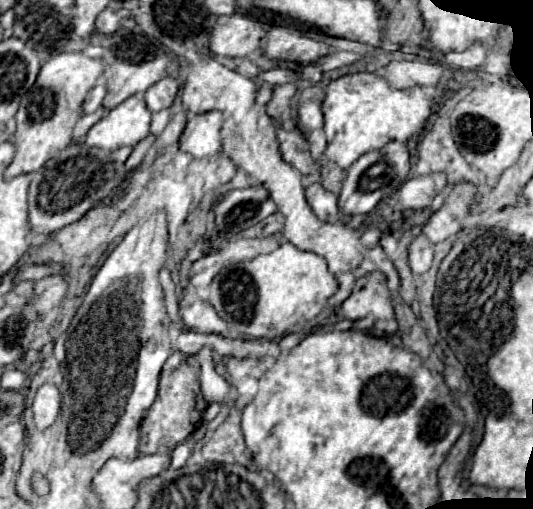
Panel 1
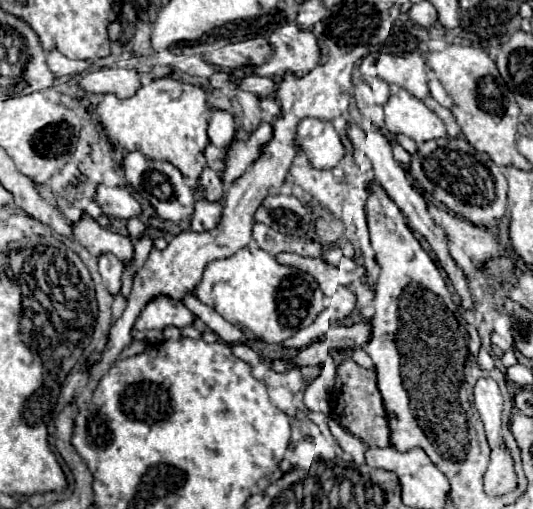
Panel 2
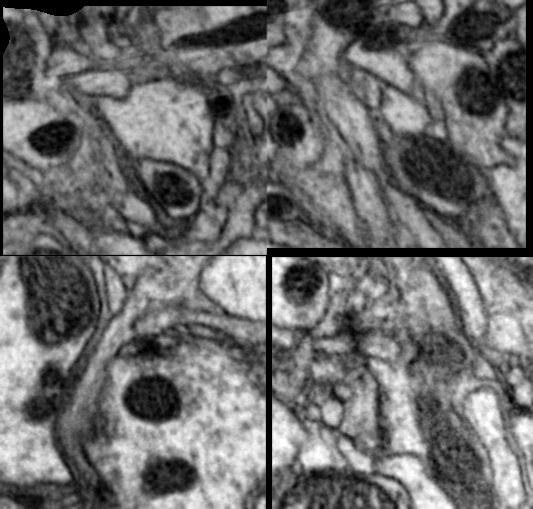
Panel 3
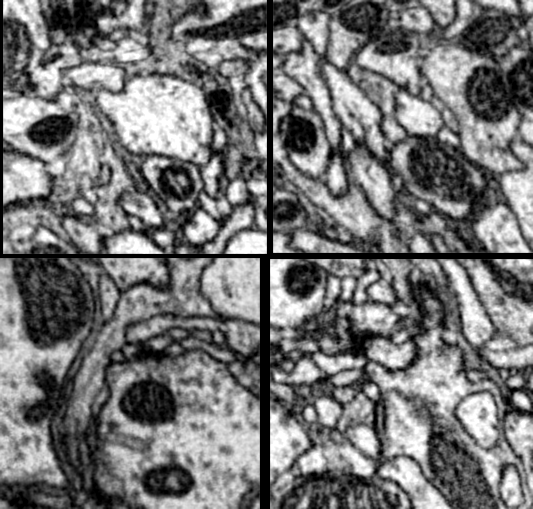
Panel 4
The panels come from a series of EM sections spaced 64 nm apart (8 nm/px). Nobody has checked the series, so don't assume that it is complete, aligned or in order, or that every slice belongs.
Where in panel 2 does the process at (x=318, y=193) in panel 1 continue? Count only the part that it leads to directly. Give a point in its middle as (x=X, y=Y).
(x=207, y=215)

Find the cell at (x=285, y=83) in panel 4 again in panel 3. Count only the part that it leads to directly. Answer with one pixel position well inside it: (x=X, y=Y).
(x=269, y=81)

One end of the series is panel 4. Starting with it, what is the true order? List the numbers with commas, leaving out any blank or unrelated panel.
4, 3, 2, 1

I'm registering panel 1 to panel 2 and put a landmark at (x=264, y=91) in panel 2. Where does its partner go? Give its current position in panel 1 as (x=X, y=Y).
(x=266, y=84)

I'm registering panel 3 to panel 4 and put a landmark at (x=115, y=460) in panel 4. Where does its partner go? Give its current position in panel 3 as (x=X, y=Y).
(x=121, y=458)

